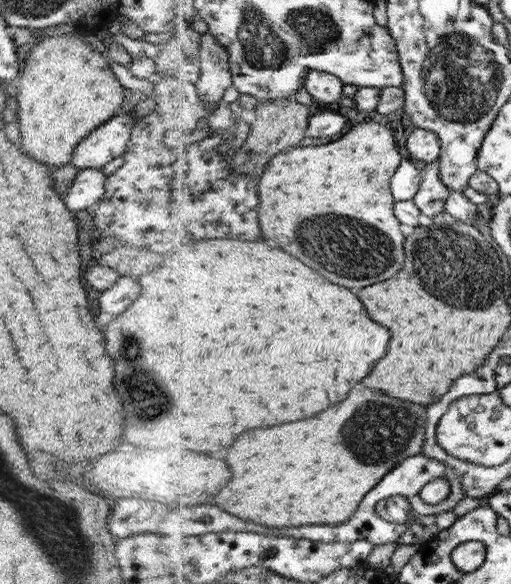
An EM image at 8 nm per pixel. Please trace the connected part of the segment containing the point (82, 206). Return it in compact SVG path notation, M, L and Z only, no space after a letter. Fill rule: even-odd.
M98 168L80 170L64 199L67 209L75 215L78 211L83 213L94 208L103 197L107 176Z

